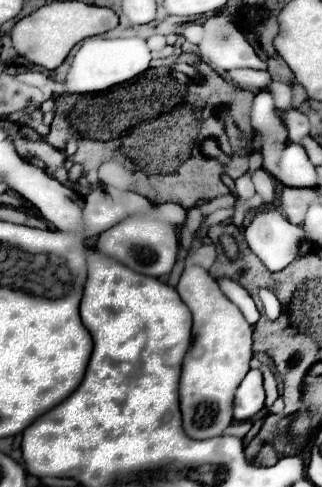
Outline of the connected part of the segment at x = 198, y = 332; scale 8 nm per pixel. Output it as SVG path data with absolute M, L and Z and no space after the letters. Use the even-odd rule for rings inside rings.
M200 266L182 272L176 286L182 302L192 312L192 346L182 362L180 374L180 412L184 432L190 438L206 440L220 436L232 422L232 400L238 384L250 370L252 326L246 322L234 302L230 302L218 282Z

